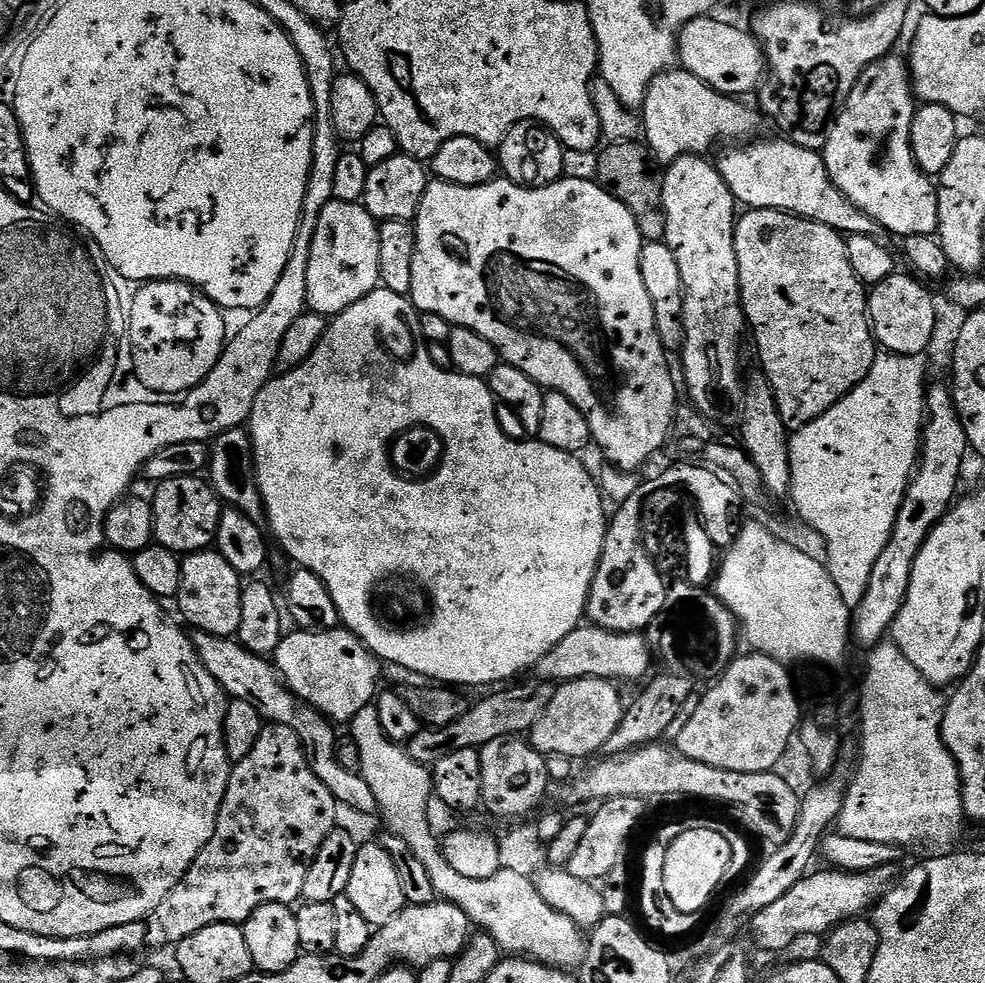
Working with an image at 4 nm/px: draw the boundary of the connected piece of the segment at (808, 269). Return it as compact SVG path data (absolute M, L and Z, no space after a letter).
M753 208L745 211L736 222L736 257L738 258L738 282L740 283L740 305L744 307L744 319L750 329L750 336L756 339L756 352L760 355L760 364L764 367L763 379L772 387L772 393L778 406L778 414L782 414L782 422L795 430L814 422L826 410L830 410L842 397L850 394L870 374L870 366L874 366L878 355L876 337L872 334L872 326L868 319L868 292L866 286L854 274L854 266L850 266L848 257L848 241L841 233L835 232L830 226L822 226L818 222L803 220L791 212L778 210L758 210Z

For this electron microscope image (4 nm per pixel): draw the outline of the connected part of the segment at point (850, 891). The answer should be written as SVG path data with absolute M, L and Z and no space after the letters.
M896 864L876 867L864 872L846 872L826 868L824 872L809 873L798 885L787 891L773 905L764 907L750 921L750 928L759 937L759 946L770 952L787 951L801 935L827 935L837 925L861 917L875 907L881 897L894 885L900 870Z

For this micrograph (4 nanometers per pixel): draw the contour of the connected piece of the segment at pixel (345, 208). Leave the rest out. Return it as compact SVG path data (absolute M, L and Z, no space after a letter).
M329 200L318 218L316 233L310 246L310 258L306 270L306 294L308 308L325 318L341 316L347 308L369 296L375 288L381 287L378 270L378 221L364 209L363 203L351 204Z

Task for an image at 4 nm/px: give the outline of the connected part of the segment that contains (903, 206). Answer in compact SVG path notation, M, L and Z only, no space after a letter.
M897 54L875 60L858 78L850 98L828 132L823 150L834 186L858 210L897 238L936 236L937 185L916 165L910 146L910 126L918 101L912 90L910 64Z

